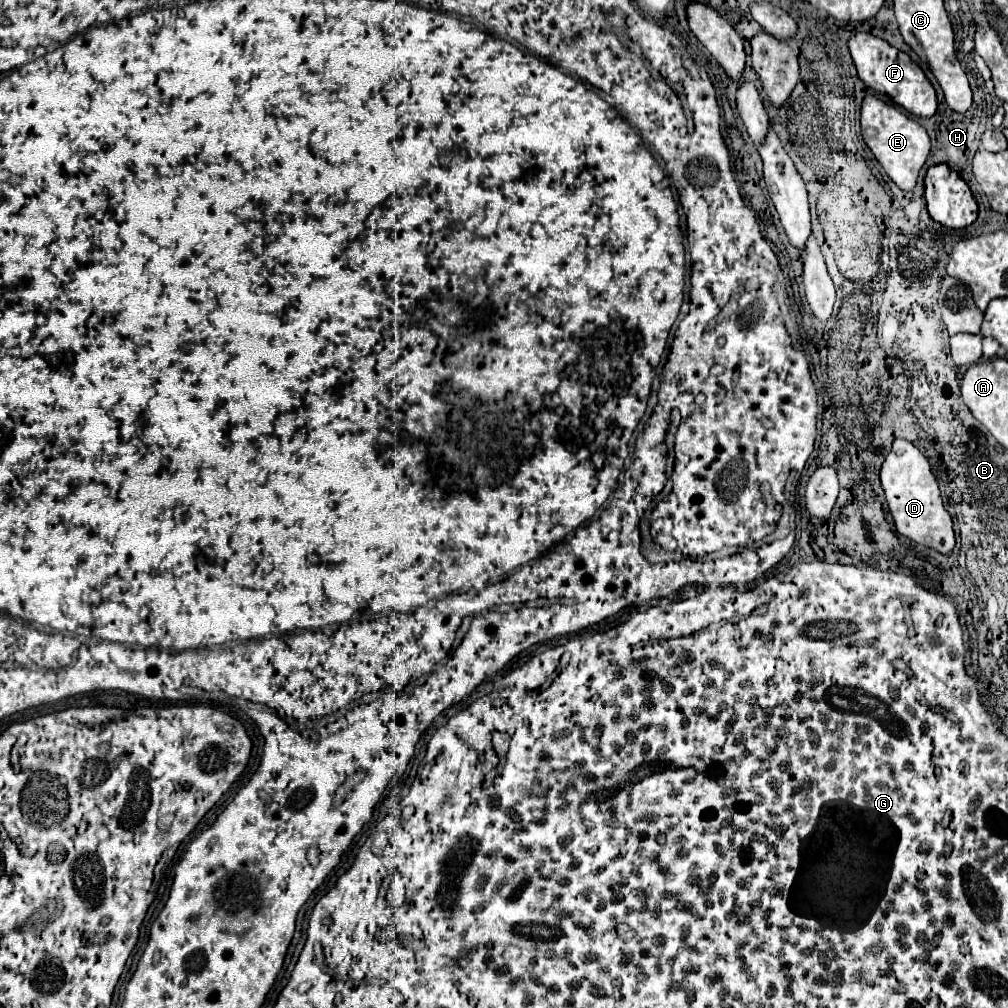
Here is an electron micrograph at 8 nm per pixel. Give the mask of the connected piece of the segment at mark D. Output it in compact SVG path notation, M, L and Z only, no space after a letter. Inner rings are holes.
M897 439L893 443L893 449L881 467L881 485L897 533L945 555L953 551L955 533L953 533L951 515L943 507L941 491L927 457L911 441Z

